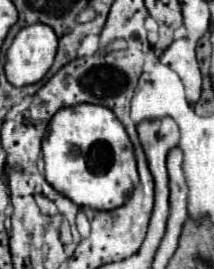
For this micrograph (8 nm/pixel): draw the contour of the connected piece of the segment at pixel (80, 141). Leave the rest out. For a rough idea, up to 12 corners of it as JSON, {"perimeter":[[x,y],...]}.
{"perimeter":[[100,104],[58,110],[50,186],[114,210],[138,184],[132,142]]}

